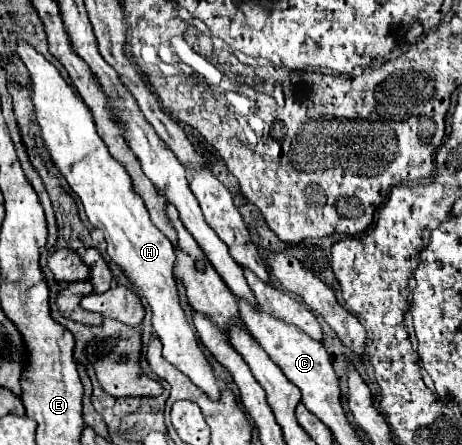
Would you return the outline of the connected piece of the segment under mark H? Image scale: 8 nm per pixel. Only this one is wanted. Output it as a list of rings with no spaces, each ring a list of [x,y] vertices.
[[[18,40],[16,54],[30,74],[32,104],[36,120],[40,124],[44,146],[54,166],[82,200],[90,224],[104,232],[108,256],[114,264],[122,268],[140,298],[146,300],[146,304],[150,306],[152,326],[164,346],[164,358],[174,364],[182,374],[186,374],[196,386],[200,386],[210,398],[218,398],[220,384],[214,378],[212,368],[198,346],[198,336],[188,324],[178,300],[176,278],[172,274],[176,262],[172,242],[150,222],[144,202],[132,190],[132,180],[128,172],[112,158],[112,154],[108,154],[106,144],[96,134],[94,118],[88,106],[84,106],[82,98],[60,76],[60,72],[26,40]]]

